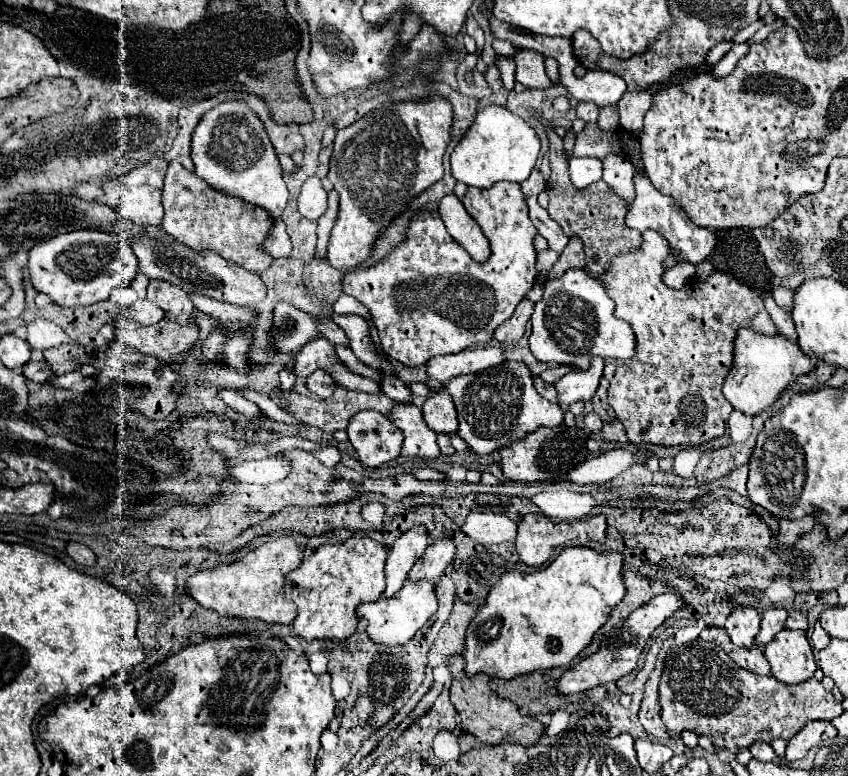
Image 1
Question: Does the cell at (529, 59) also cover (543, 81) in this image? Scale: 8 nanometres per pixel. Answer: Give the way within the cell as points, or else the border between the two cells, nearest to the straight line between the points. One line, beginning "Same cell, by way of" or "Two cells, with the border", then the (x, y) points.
Same cell, by way of (537, 69)

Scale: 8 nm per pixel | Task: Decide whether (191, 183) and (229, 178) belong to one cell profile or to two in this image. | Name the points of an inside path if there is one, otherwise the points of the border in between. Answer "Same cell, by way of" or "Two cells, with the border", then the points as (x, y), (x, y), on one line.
Two cells, with the border (194, 170), (197, 176), (206, 180), (213, 188), (221, 189), (221, 192), (226, 192), (231, 196), (242, 198), (248, 203), (264, 208), (274, 219)

